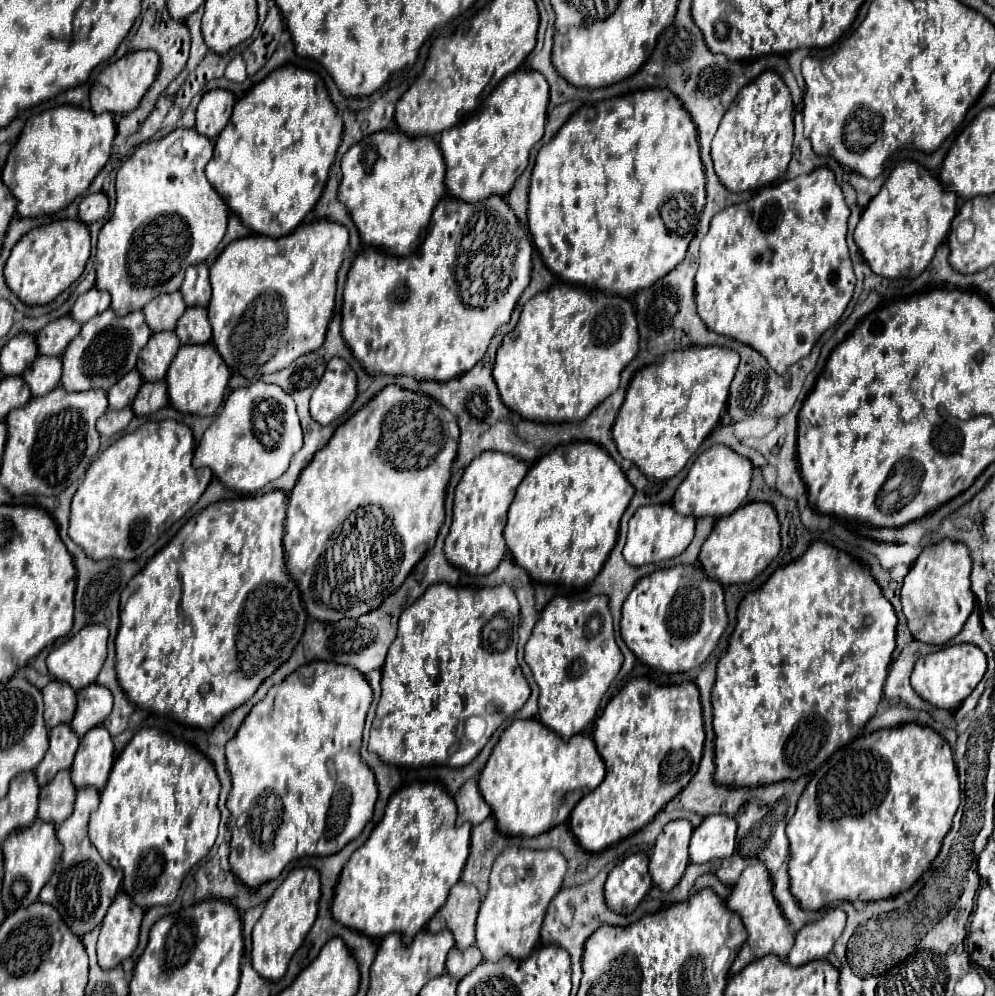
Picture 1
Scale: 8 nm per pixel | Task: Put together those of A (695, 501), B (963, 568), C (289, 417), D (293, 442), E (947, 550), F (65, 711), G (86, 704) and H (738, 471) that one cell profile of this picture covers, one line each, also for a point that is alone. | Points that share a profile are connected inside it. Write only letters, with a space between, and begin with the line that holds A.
A H
B E
C D
F
G

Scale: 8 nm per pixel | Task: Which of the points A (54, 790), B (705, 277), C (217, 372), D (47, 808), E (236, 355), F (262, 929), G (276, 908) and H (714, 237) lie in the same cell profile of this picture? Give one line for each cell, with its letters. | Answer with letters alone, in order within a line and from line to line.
A D
B H
C
E
F G

